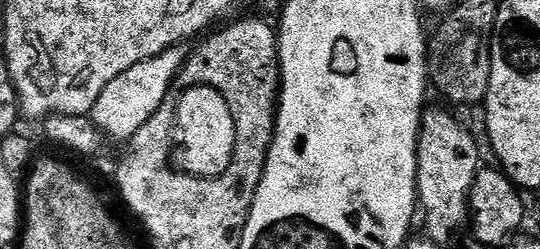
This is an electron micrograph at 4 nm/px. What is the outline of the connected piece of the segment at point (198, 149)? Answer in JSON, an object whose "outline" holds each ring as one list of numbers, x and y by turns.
{"outline":[[191,85,179,99,179,108,173,111,173,141,169,139,169,125,165,131,165,169,171,175,189,179,219,179,227,171,227,163,237,157,240,129,233,119,233,113,225,97,216,87]]}

